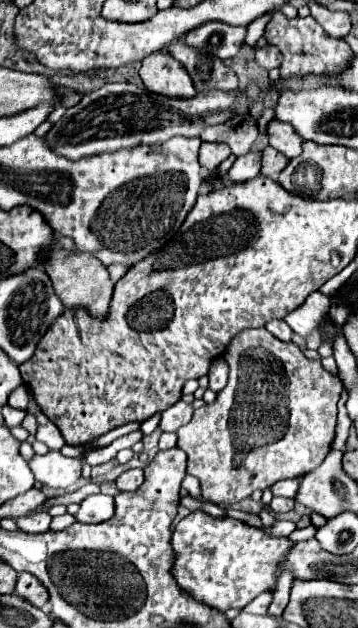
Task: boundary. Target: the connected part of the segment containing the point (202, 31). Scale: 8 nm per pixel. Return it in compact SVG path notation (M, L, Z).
M205 22L193 28L185 36L185 42L213 56L219 56L221 60L227 60L239 54L241 46L245 44L245 36L247 36L247 26L229 26L225 22Z

